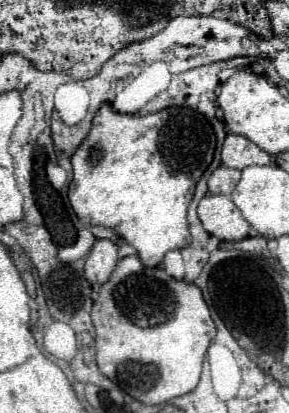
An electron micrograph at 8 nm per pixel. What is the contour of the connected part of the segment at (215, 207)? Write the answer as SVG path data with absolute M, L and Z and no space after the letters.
M204 195L198 203L198 217L204 225L204 231L220 241L240 241L245 237L262 236L246 223L246 219L242 219L242 213L226 195Z

